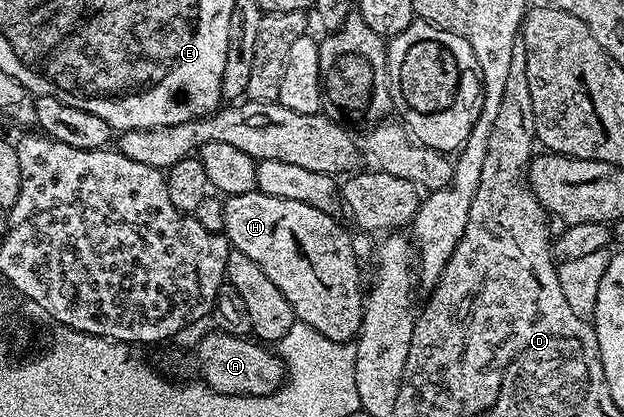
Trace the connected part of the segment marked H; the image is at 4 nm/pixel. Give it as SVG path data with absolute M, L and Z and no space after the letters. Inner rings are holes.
M261 190L242 194L231 194L224 199L225 227L223 233L234 250L251 256L255 264L267 272L271 284L287 296L296 321L315 328L328 340L352 343L361 330L363 309L363 286L361 290L361 270L357 267L357 250L349 239L349 234L340 226L338 219L327 212L312 207L300 200L287 200L280 196L265 195Z

